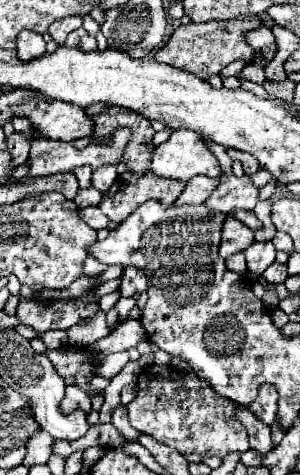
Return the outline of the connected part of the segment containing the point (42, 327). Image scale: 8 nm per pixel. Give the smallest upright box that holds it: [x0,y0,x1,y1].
[16,291,98,333]

